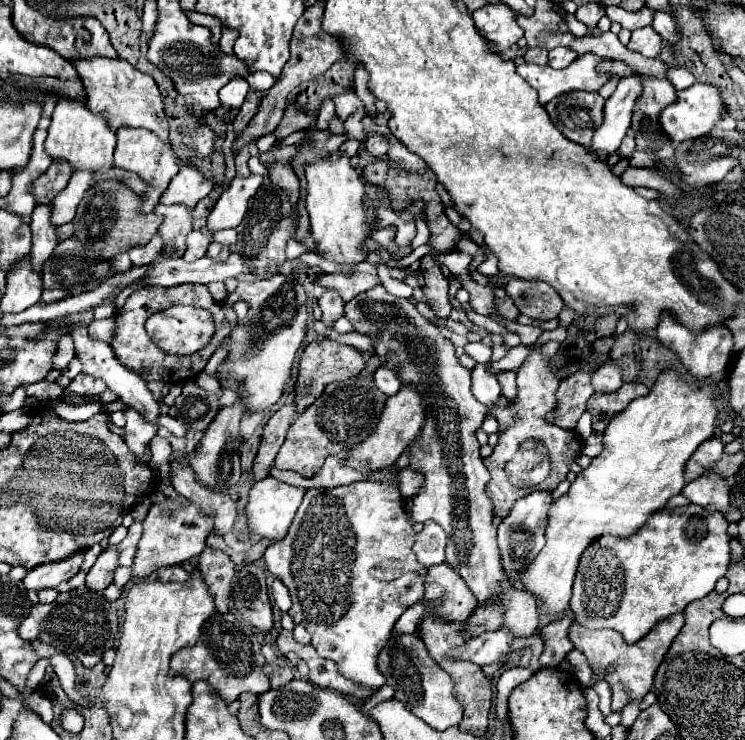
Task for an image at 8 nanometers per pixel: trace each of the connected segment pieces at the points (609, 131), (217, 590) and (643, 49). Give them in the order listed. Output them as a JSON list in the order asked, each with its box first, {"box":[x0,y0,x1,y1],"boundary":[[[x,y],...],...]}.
[{"box":[591,74,641,156],"boundary":[[[629,74],[621,78],[613,96],[605,102],[605,112],[603,112],[605,120],[595,130],[591,142],[593,152],[605,152],[609,156],[621,146],[621,140],[627,128],[631,126],[633,108],[639,98],[641,98],[641,76]]]},{"box":[197,548,235,612],"boundary":[[[205,548],[197,556],[197,568],[207,580],[209,592],[217,600],[217,610],[227,612],[231,602],[231,578],[235,574],[235,562],[219,548]]]},{"box":[627,26,663,58],"boundary":[[[645,26],[645,28],[639,28],[631,34],[627,48],[635,50],[647,58],[657,58],[661,48],[663,48],[663,40],[651,26]]]}]

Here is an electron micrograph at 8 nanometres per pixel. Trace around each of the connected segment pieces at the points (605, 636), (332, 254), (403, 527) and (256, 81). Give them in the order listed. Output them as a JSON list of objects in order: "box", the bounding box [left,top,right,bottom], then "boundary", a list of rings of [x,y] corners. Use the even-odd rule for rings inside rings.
[{"box":[569,614,683,712],"boundary":[[[673,614],[661,622],[657,622],[651,632],[647,636],[643,636],[639,642],[635,644],[627,644],[623,642],[621,634],[617,634],[615,630],[589,630],[585,626],[581,626],[579,622],[573,622],[569,628],[569,640],[573,642],[573,646],[585,654],[589,666],[593,668],[593,672],[597,674],[597,678],[603,678],[605,682],[609,682],[611,692],[613,692],[613,702],[611,708],[613,712],[621,712],[623,706],[627,706],[629,702],[641,702],[643,696],[653,688],[653,678],[655,672],[659,668],[659,664],[663,662],[671,642],[675,640],[675,636],[679,634],[679,630],[683,628],[683,614]],[[611,664],[615,664],[613,672],[605,672]]]},{"box":[303,152,373,264],"boundary":[[[335,152],[327,158],[317,158],[303,166],[307,176],[307,212],[311,218],[311,236],[317,240],[319,252],[327,260],[339,264],[357,264],[363,262],[367,252],[363,250],[363,240],[369,234],[367,222],[373,218],[371,208],[363,208],[361,198],[365,194],[363,182],[359,180],[357,170],[349,164],[347,154]]]},{"box":[265,480,427,688],"boundary":[[[363,480],[363,482],[353,482],[349,486],[343,486],[343,488],[311,488],[311,490],[307,490],[305,496],[303,496],[301,506],[297,510],[297,516],[295,516],[295,520],[293,520],[293,524],[291,524],[291,528],[287,532],[287,536],[281,542],[275,542],[265,550],[265,562],[267,562],[269,572],[289,588],[289,594],[291,594],[291,600],[293,600],[289,616],[297,624],[303,624],[305,630],[311,634],[311,644],[317,648],[319,656],[335,660],[341,674],[345,674],[347,678],[351,678],[353,682],[359,682],[363,686],[381,688],[385,684],[385,678],[377,670],[377,654],[387,644],[387,640],[389,640],[389,636],[393,632],[393,626],[399,620],[399,616],[405,612],[405,608],[409,608],[409,606],[413,606],[413,604],[417,604],[417,602],[421,602],[425,598],[425,574],[427,574],[427,568],[417,562],[417,558],[415,558],[415,554],[411,550],[413,544],[415,544],[415,536],[417,536],[417,532],[413,530],[413,524],[411,524],[403,504],[401,504],[399,490],[389,482]]]},{"box":[247,72,275,90],"boundary":[[[255,72],[255,74],[247,76],[247,82],[249,82],[251,90],[267,90],[273,86],[275,78],[271,74],[265,74],[265,72]]]}]

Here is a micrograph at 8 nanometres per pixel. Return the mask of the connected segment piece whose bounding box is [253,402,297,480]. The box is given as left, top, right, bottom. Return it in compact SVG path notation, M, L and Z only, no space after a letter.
M289 402L283 408L279 408L269 418L269 422L265 424L265 430L263 430L263 436L261 436L263 440L261 440L257 458L253 462L253 472L255 472L257 480L265 478L267 472L269 472L269 468L273 466L273 460L275 460L281 444L285 442L287 428L295 420L295 414L297 414L297 406L295 406L295 402Z

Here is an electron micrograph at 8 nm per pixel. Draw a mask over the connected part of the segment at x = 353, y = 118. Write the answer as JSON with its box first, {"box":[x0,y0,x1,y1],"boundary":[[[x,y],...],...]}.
{"box":[345,110,365,140],"boundary":[[[359,110],[359,112],[351,114],[351,116],[345,120],[345,134],[347,134],[347,138],[359,140],[359,134],[365,134],[363,128],[359,128],[363,116],[365,116],[365,110]]]}

